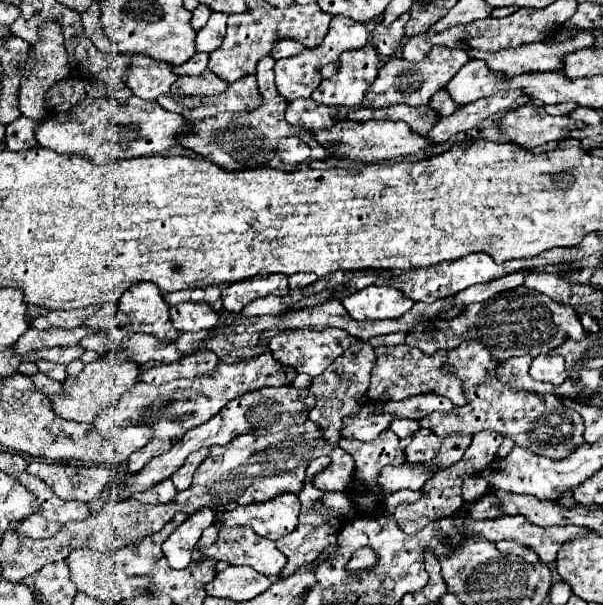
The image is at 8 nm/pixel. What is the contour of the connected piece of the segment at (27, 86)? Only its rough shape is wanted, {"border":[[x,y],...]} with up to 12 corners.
{"border":[[44,21],[18,93],[22,115],[44,117],[44,95],[70,77],[60,25]]}

